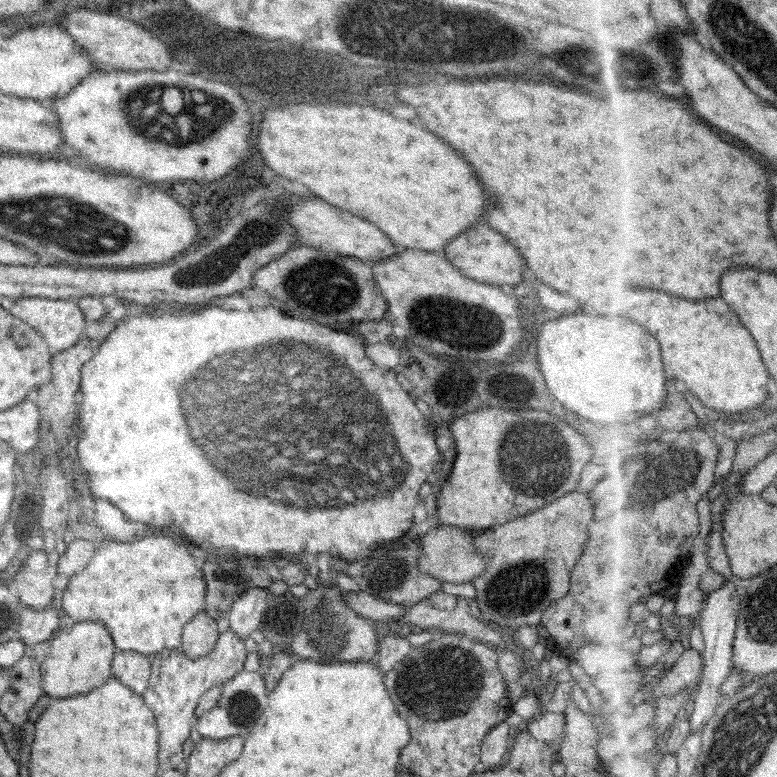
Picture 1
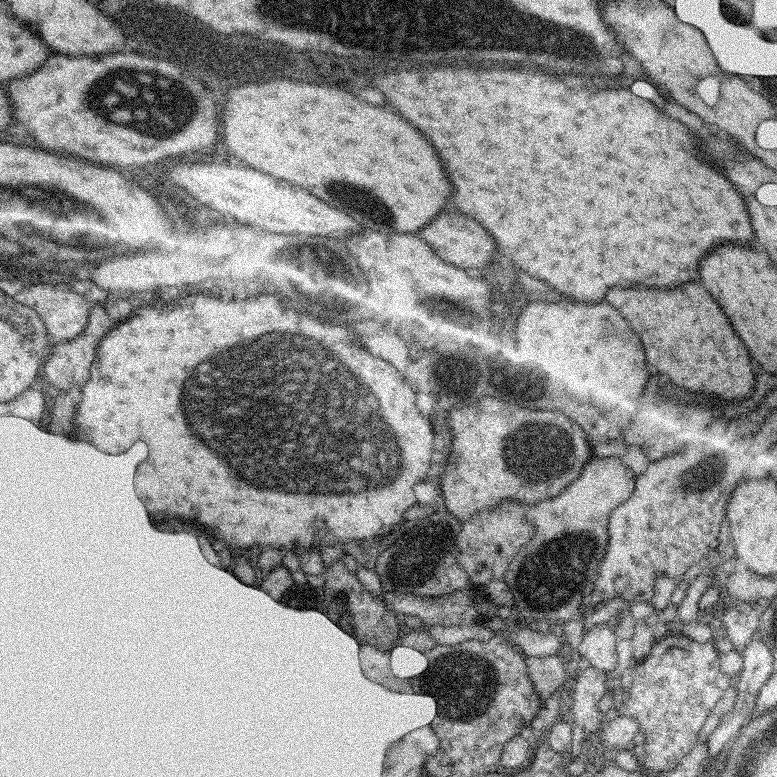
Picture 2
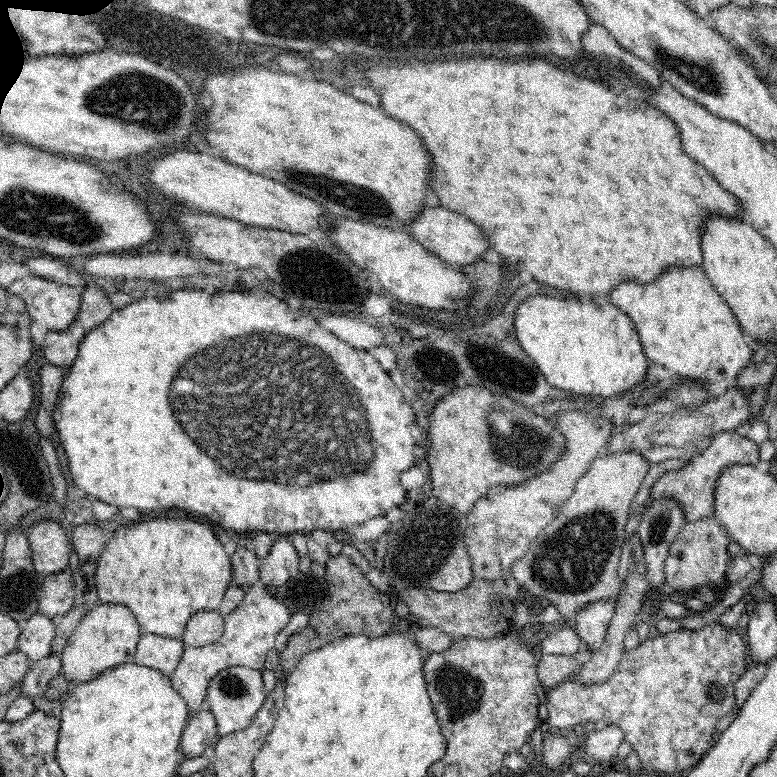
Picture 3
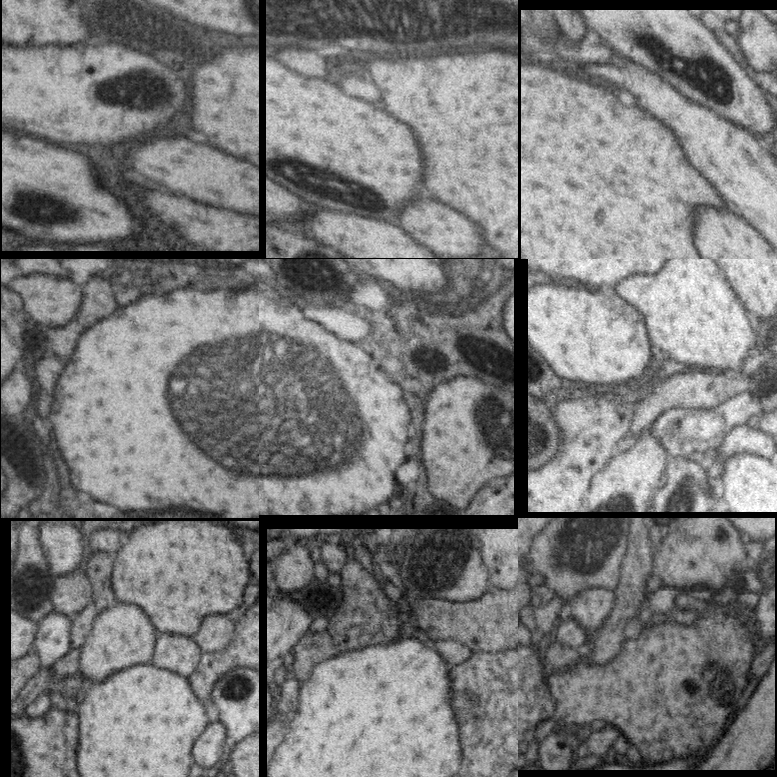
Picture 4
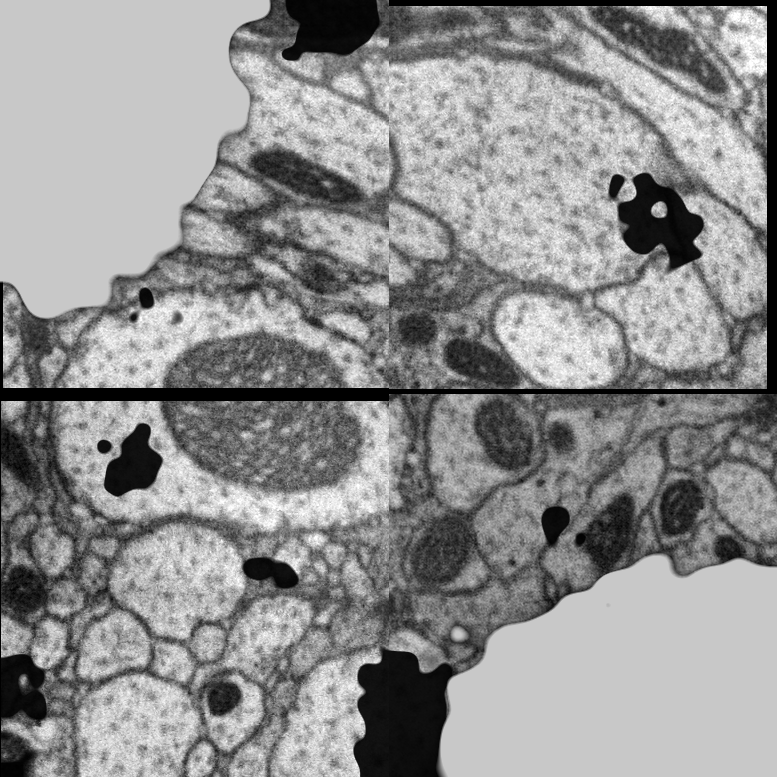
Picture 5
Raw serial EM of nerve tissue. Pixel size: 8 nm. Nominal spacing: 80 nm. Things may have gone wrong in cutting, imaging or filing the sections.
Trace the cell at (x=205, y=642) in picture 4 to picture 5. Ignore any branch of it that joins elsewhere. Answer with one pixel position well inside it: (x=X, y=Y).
(x=208, y=643)

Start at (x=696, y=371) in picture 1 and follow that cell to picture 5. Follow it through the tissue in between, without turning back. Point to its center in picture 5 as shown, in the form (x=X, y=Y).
(x=671, y=320)

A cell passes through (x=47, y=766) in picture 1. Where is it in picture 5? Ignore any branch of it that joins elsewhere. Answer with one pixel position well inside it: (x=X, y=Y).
(x=133, y=733)

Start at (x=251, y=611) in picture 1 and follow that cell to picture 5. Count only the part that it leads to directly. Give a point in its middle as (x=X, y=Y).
(x=293, y=560)

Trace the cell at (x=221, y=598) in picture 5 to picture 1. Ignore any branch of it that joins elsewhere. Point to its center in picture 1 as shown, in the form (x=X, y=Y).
(x=144, y=592)

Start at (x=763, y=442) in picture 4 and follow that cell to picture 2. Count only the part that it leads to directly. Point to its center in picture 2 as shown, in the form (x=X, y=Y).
(x=674, y=520)

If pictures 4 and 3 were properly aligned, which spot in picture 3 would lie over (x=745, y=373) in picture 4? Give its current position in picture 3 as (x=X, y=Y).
(x=735, y=379)

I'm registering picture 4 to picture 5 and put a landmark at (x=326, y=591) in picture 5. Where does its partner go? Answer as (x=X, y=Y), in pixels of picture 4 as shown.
(x=334, y=590)

